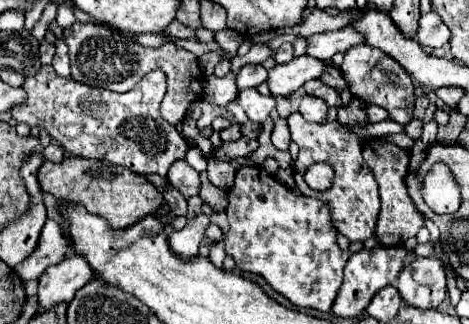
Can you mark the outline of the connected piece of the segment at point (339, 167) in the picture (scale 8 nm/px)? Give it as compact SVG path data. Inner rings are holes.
M294 112L286 118L290 128L290 138L300 146L300 154L294 162L294 180L296 188L304 196L318 198L330 206L330 216L334 228L344 234L350 242L366 242L376 232L376 220L380 212L380 196L378 196L378 184L374 180L374 174L370 174L370 168L362 160L362 142L356 134L350 132L348 126L342 126L338 122L330 124L310 124L302 118L300 112ZM314 162L328 162L334 170L334 182L326 192L310 190L304 182L304 172Z

